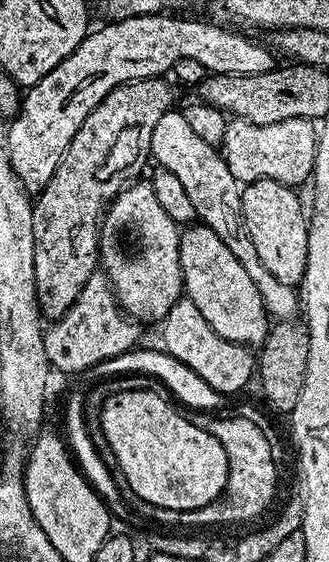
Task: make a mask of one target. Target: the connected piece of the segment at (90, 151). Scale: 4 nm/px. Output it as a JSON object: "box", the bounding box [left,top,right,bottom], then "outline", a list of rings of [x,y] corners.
{"box":[32,77,174,318],"outline":[[[153,77],[120,84],[87,116],[83,126],[64,152],[55,174],[41,193],[34,199],[32,226],[35,236],[35,282],[42,313],[49,318],[60,318],[77,300],[85,283],[99,268],[97,237],[100,218],[114,199],[130,183],[148,162],[151,137],[159,119],[174,109],[174,85],[164,77]]]}

